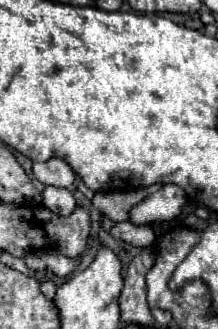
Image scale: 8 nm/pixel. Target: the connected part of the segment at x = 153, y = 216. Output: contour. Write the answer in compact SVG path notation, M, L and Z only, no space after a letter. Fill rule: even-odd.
M162 185L156 193L152 193L148 199L138 203L132 211L132 223L134 225L152 225L162 221L172 221L180 215L186 193L178 185Z

